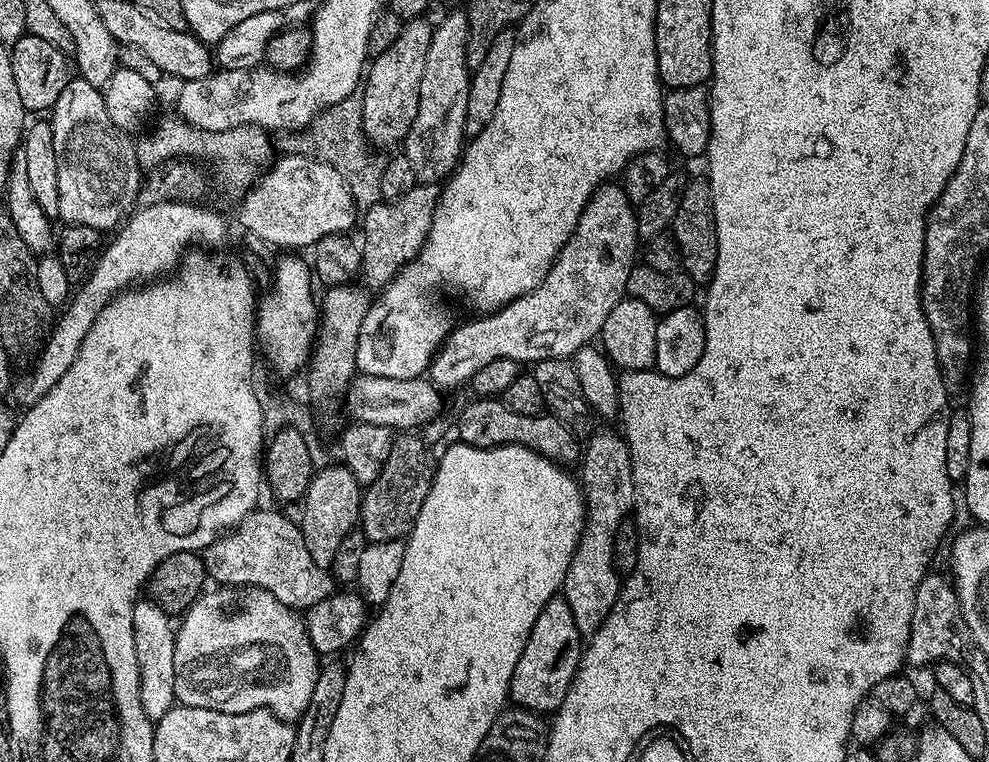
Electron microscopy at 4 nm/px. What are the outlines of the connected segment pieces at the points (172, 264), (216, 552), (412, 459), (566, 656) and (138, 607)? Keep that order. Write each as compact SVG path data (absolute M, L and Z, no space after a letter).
M163 200L161 204L145 204L137 207L119 225L115 233L117 236L109 244L107 241L106 247L96 256L95 263L83 277L82 283L63 305L64 313L53 326L32 372L26 373L17 384L15 381L11 385L10 396L15 403L16 400L20 406L38 403L56 385L58 378L62 378L62 374L66 374L66 370L74 366L74 358L78 358L78 350L86 334L90 334L94 318L98 318L98 314L117 292L175 273L180 261L189 251L188 244L205 244L208 247L205 249L208 250L216 250L223 245L220 243L228 236L227 222L218 213L211 212L208 208L199 208L197 204L174 200Z
M260 511L251 512L235 530L225 531L219 540L204 549L202 555L208 580L217 580L220 586L248 584L244 586L260 588L274 594L278 602L297 610L313 608L331 596L336 590L336 582L327 569L310 558L299 523L280 512Z
M404 432L393 441L382 474L361 493L360 529L371 543L401 539L415 523L432 489L438 460L416 436L419 435Z
M557 594L550 602L546 602L542 614L538 614L538 622L534 622L530 630L522 658L518 658L518 666L514 666L508 687L511 703L517 708L527 708L529 712L537 714L555 713L562 706L568 687L576 677L581 651L582 635L578 625L563 595Z
M150 598L137 599L132 609L134 610L134 646L138 654L142 710L146 710L146 714L155 722L162 718L162 714L166 714L166 710L170 710L176 704L174 694L176 628L173 617Z

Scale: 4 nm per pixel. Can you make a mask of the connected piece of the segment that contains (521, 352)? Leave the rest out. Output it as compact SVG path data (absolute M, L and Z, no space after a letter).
M619 183L601 184L586 202L578 218L578 226L570 234L566 246L562 246L546 278L536 289L491 314L477 315L477 320L457 323L453 327L448 333L448 339L441 344L440 351L432 358L432 383L441 390L456 388L459 384L467 385L472 376L478 374L478 370L482 370L482 366L486 366L486 362L492 362L494 358L510 358L519 360L521 365L532 366L537 360L572 358L580 348L591 345L600 335L606 314L614 310L615 304L623 300L628 291L628 279L638 260L636 211L633 201L628 199Z

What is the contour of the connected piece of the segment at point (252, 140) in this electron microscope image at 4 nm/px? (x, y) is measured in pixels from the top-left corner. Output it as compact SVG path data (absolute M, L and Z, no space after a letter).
M183 118L175 119L162 121L149 136L135 141L136 158L145 169L155 169L173 158L201 156L212 163L212 168L222 183L229 184L232 188L240 188L239 190L247 190L257 183L258 177L273 159L272 144L268 141L269 133L258 126L247 124L230 130L211 132L187 124Z

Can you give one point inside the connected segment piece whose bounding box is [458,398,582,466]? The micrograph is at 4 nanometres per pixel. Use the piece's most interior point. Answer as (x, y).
(485, 422)

